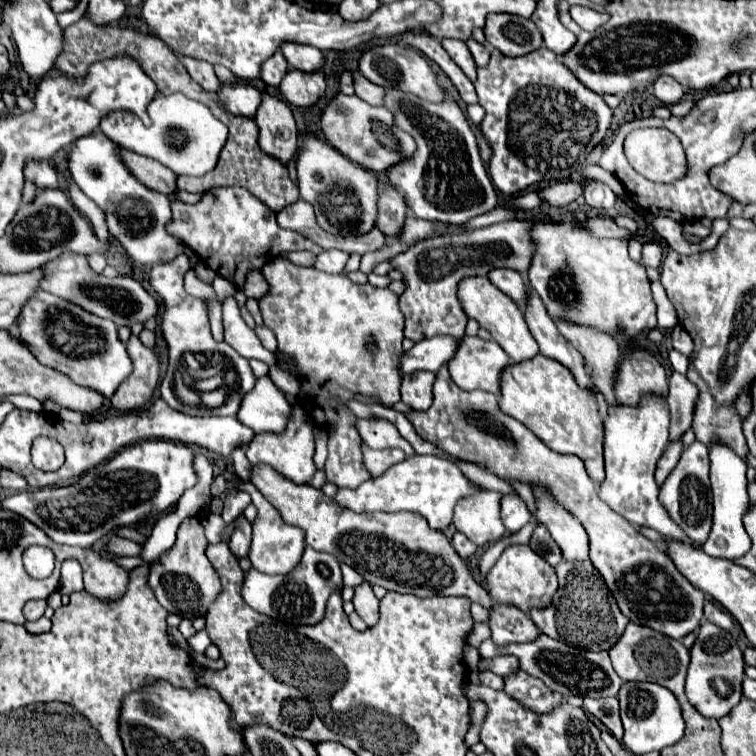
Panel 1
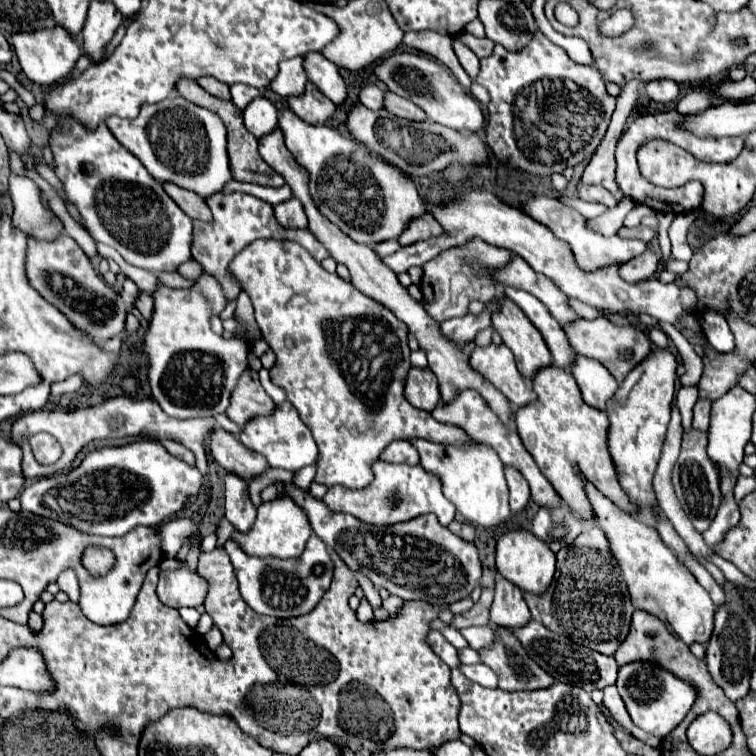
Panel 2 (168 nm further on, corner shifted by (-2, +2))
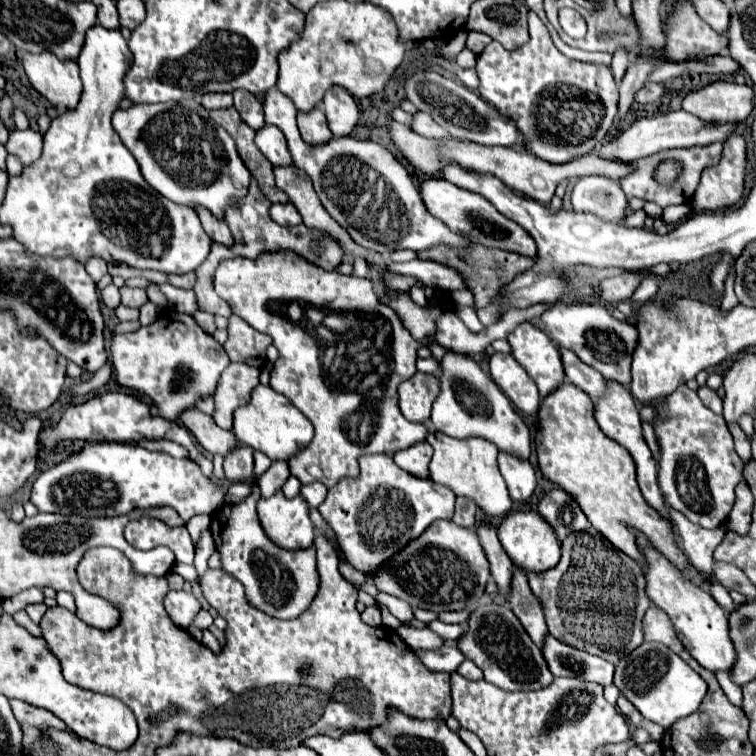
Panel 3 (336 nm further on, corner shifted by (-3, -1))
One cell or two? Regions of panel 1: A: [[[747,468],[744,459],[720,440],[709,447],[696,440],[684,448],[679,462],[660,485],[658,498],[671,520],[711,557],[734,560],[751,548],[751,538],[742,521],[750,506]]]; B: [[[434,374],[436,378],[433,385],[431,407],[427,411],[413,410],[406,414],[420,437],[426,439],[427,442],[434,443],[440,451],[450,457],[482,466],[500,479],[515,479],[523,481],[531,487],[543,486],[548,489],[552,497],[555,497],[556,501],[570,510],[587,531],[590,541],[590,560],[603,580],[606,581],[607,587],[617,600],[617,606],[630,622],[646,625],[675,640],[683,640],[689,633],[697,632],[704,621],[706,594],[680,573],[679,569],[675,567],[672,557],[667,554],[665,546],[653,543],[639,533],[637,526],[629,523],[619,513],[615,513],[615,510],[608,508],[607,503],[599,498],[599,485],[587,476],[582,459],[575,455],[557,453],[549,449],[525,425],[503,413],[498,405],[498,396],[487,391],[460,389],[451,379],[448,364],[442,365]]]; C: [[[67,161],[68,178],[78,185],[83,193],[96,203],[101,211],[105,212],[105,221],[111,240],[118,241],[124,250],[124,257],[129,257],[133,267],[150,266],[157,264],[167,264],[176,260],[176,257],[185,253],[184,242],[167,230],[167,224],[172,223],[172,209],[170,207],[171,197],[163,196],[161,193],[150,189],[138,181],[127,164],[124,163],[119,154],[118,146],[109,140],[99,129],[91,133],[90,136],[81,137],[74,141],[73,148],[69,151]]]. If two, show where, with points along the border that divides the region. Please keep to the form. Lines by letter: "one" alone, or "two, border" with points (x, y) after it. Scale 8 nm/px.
A: two, border (708, 447), (708, 476), (712, 497), (712, 514), (710, 529), (701, 545)
B: one
C: one

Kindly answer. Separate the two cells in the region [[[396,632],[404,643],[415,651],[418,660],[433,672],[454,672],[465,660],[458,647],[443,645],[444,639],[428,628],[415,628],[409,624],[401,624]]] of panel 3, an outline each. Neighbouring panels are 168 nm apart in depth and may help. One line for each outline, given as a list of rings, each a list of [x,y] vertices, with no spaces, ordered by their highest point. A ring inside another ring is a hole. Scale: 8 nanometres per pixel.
[[[401,624],[401,626],[398,626],[398,629],[396,629],[396,632],[412,651],[419,649],[435,650],[435,648],[443,646],[445,641],[428,628],[415,628],[409,624]]]
[[[443,645],[435,650],[416,650],[418,660],[433,672],[454,672],[458,665],[465,660],[464,654],[458,650],[458,647],[449,647]]]

